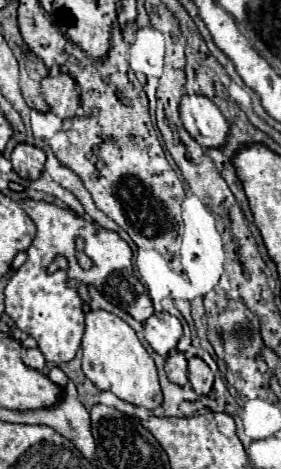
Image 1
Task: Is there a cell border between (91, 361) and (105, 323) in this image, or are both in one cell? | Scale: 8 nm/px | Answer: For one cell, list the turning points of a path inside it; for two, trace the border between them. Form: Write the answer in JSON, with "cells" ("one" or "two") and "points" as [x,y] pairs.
{"cells":"one","points":[[105,344]]}

